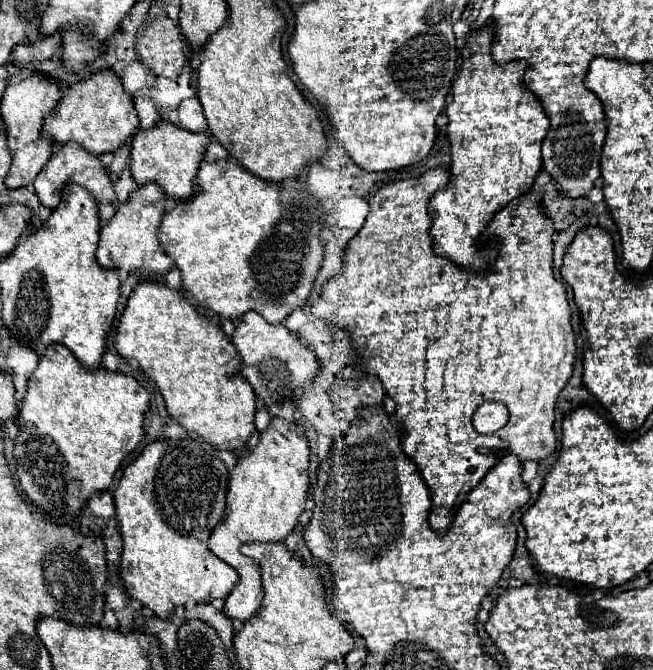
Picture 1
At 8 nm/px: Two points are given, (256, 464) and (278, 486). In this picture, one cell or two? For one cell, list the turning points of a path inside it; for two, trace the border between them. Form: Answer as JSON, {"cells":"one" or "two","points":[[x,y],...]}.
{"cells":"one","points":[[271,475]]}

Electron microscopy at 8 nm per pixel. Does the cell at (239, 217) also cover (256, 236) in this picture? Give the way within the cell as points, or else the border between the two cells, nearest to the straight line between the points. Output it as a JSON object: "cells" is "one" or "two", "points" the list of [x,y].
{"cells":"one","points":[[257,235]]}

